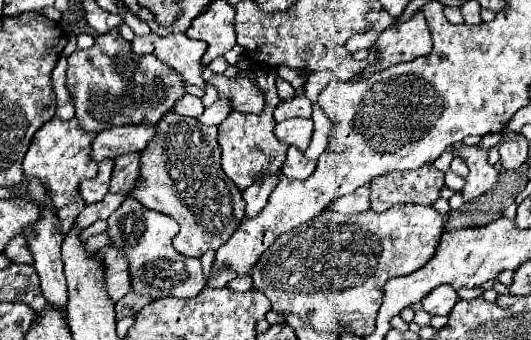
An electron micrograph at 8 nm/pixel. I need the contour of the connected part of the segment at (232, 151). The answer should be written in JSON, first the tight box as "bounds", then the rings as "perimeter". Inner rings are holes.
{"bounds":[219,67,287,190],"perimeter":[[[258,67],[256,69],[257,85],[267,93],[267,104],[261,114],[243,114],[243,112],[231,112],[223,124],[219,126],[219,146],[221,146],[221,164],[225,174],[235,182],[239,190],[249,188],[257,178],[261,176],[275,176],[281,174],[281,166],[285,162],[287,144],[281,144],[273,136],[275,120],[273,120],[273,108],[279,104],[279,95],[275,85],[278,73],[272,67]]]}

